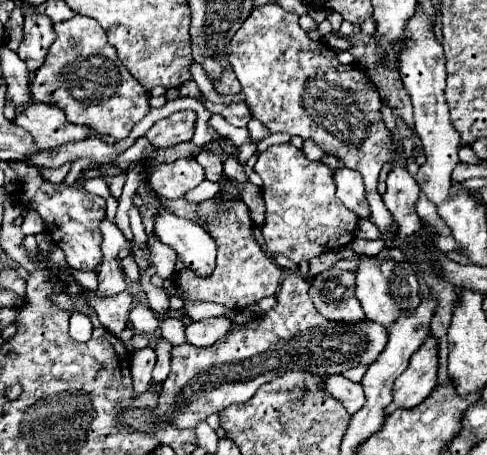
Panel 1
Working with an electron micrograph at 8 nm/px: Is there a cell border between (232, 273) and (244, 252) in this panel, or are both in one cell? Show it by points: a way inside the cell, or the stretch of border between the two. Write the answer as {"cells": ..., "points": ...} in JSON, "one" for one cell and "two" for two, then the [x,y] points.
{"cells":"one","points":[[234,262]]}

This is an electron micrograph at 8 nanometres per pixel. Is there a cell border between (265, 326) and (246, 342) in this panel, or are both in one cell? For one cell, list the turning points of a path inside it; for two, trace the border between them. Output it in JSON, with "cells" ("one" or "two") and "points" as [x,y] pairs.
{"cells":"one","points":[[258,336]]}

